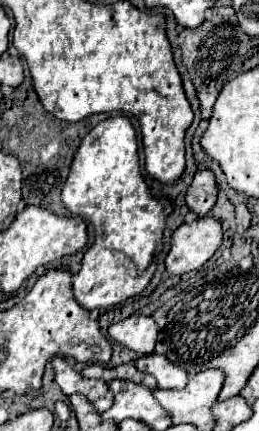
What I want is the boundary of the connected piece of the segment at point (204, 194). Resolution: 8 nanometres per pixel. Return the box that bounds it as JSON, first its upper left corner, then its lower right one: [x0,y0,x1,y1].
[186,170,218,218]

